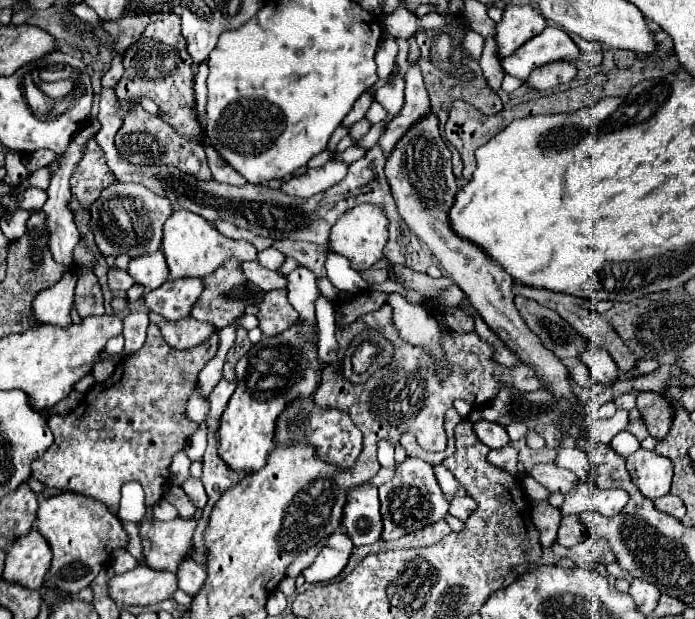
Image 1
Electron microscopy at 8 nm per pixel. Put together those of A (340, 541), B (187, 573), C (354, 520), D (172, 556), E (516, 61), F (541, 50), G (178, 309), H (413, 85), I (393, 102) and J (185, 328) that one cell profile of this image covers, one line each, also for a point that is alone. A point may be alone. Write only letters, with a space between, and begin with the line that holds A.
A
B
C
D
E F
G
H
I
J

